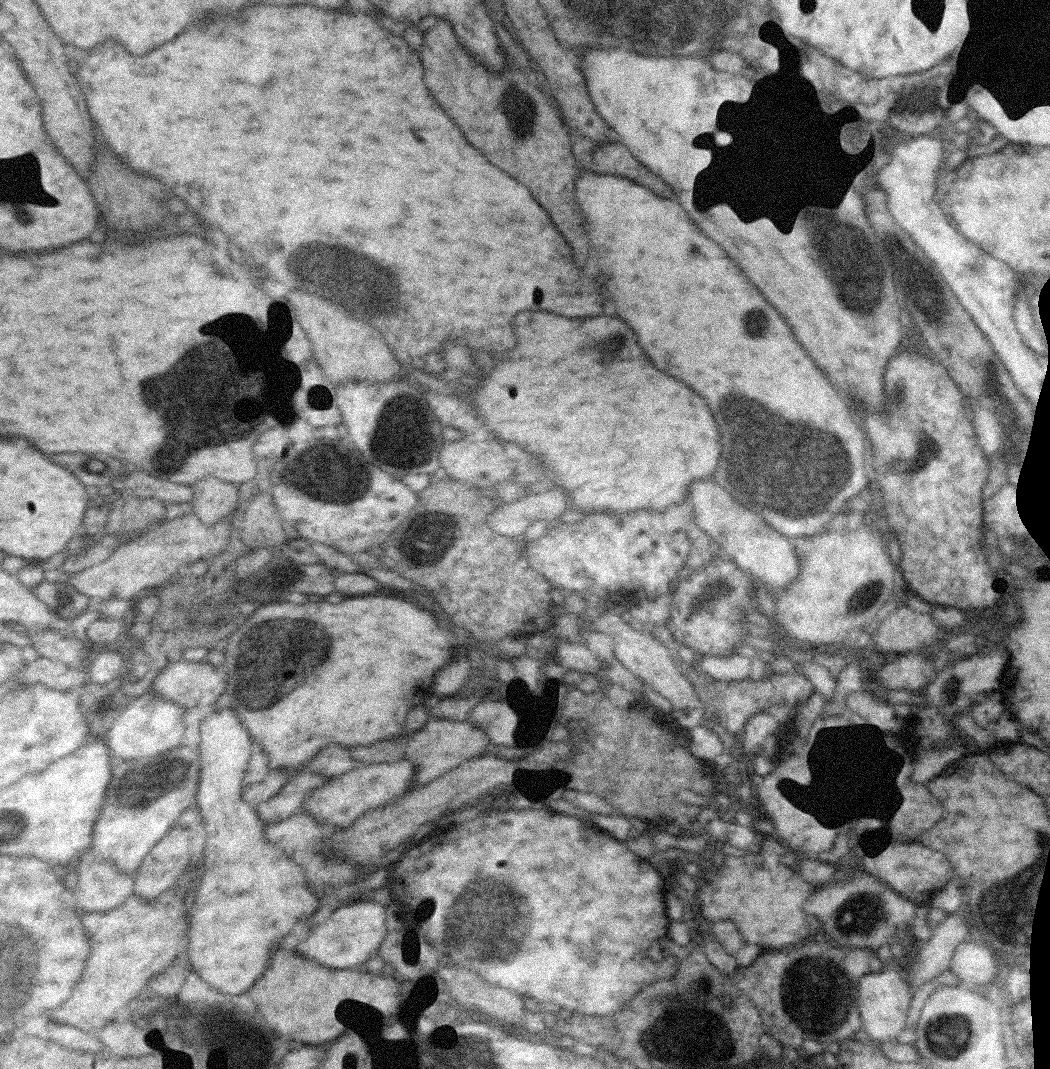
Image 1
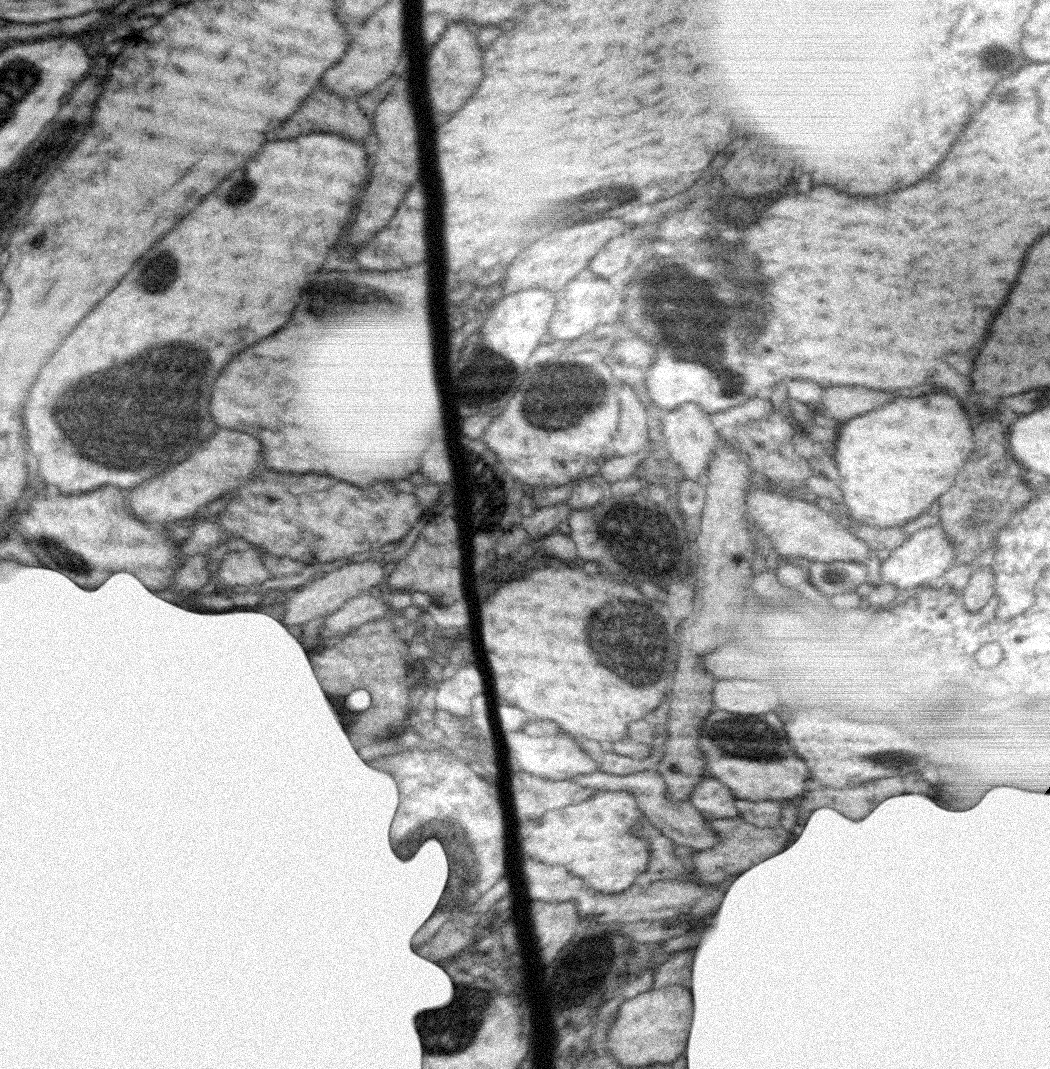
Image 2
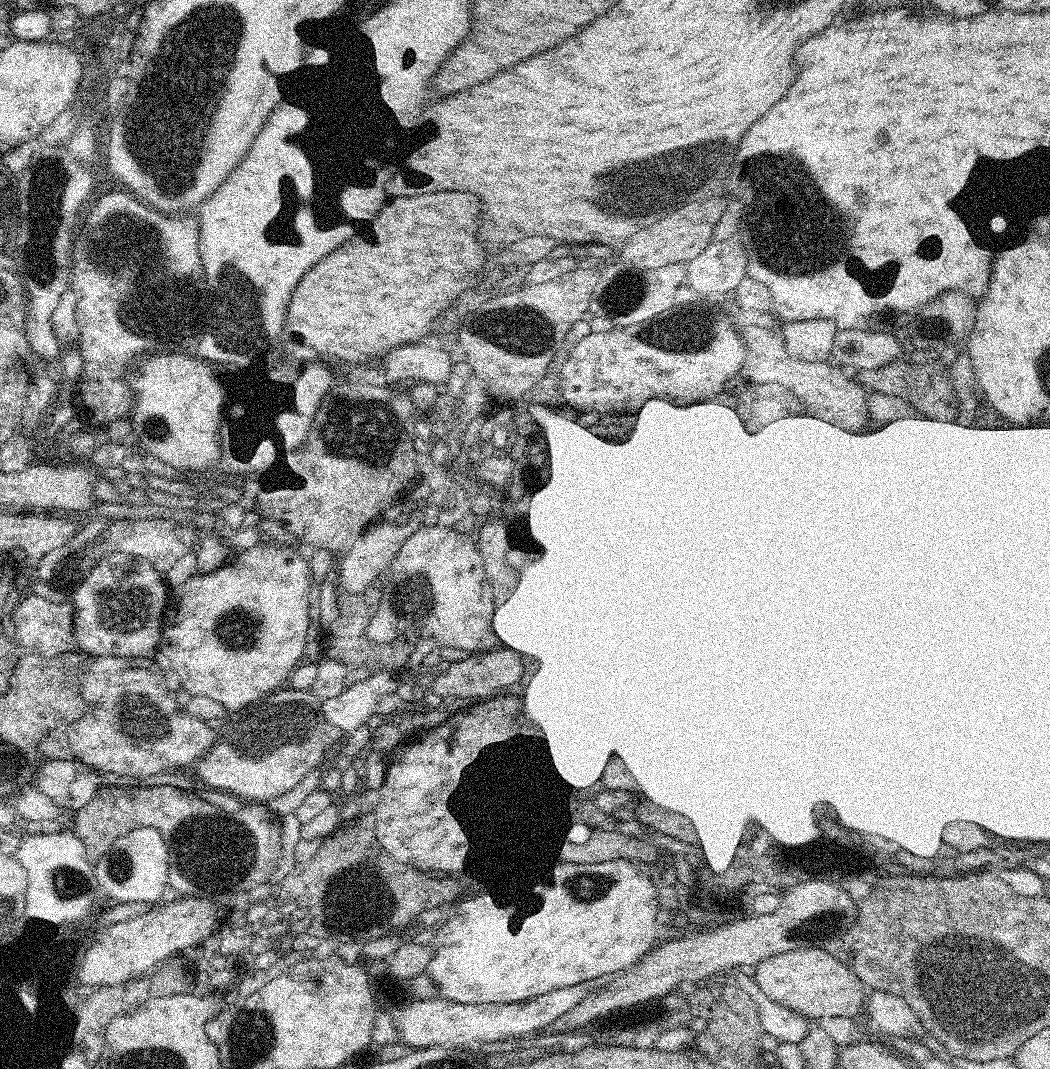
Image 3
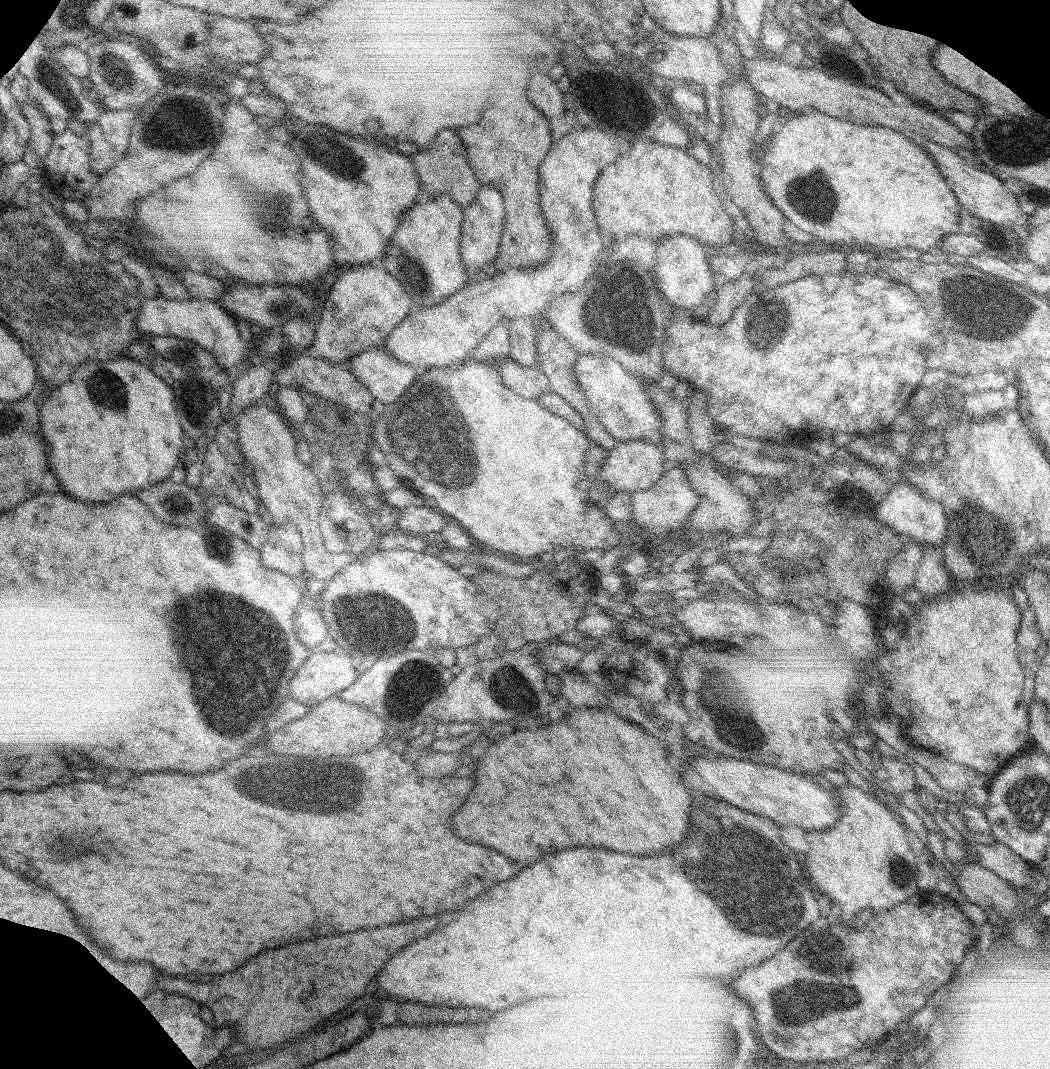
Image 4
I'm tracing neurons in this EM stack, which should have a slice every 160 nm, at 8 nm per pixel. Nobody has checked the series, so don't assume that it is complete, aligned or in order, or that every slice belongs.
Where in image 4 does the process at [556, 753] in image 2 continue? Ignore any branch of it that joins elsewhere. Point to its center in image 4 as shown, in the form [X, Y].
[617, 397]

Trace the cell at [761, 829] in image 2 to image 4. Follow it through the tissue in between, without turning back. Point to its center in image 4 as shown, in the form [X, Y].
[510, 142]

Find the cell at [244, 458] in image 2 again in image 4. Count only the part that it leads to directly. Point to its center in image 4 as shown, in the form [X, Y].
[781, 797]

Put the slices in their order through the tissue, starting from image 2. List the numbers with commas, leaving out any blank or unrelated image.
2, 1, 4, 3

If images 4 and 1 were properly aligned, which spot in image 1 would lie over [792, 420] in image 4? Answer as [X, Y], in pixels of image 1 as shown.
[574, 845]

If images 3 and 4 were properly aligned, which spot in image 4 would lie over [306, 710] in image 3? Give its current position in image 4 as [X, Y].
[951, 539]

